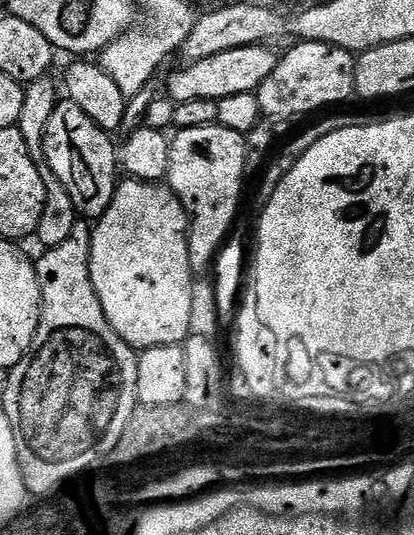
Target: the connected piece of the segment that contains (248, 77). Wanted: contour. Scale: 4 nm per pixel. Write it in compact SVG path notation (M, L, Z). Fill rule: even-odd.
M269 44L236 47L232 51L220 51L220 55L212 55L208 59L200 59L183 64L166 81L165 92L171 101L191 101L192 99L208 99L219 101L228 95L244 95L253 93L268 79L278 62L279 54L273 53Z

